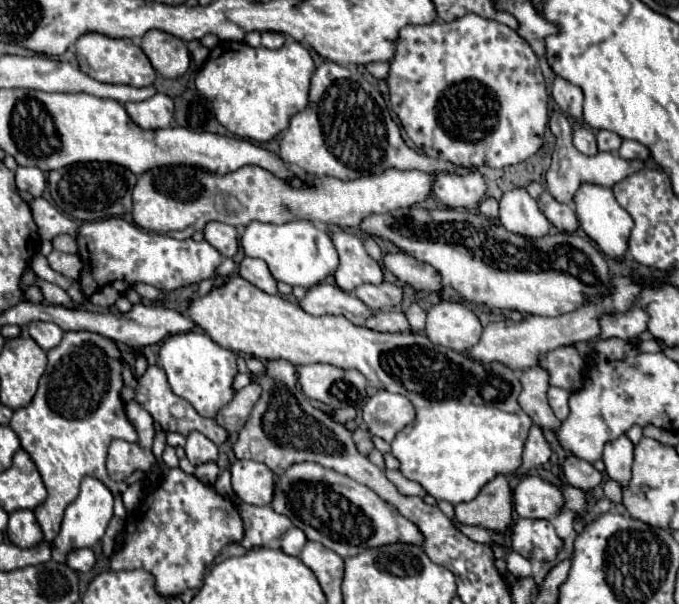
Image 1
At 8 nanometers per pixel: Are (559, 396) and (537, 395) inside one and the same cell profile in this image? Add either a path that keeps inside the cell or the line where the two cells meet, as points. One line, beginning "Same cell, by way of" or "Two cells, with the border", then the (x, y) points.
Two cells, with the border (550, 385), (549, 390), (547, 390), (549, 406), (551, 406), (553, 412), (555, 413), (555, 416), (560, 421)

